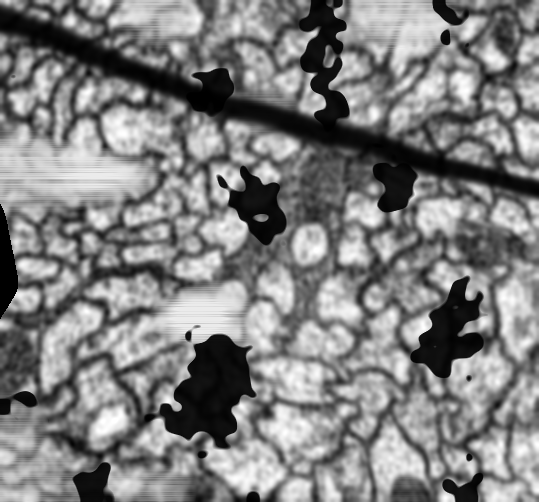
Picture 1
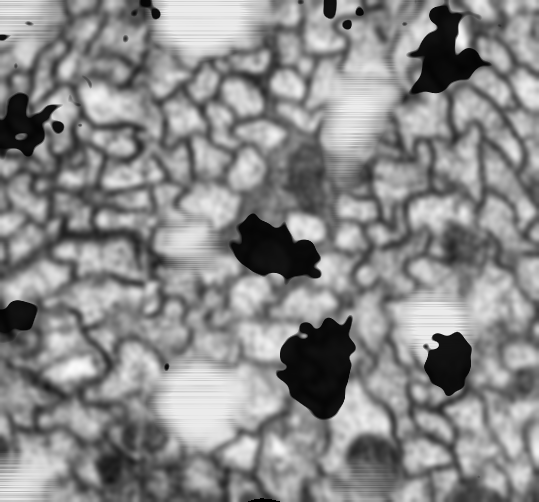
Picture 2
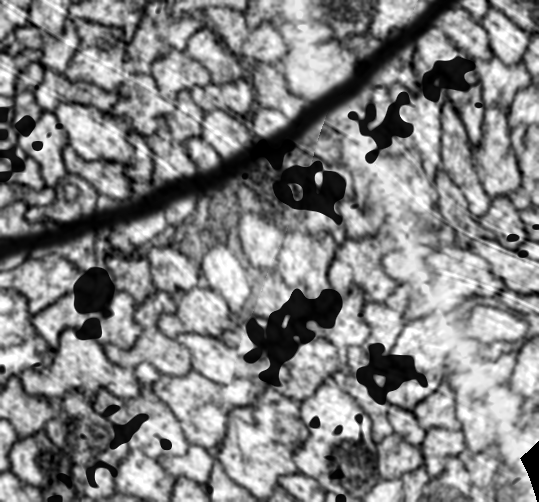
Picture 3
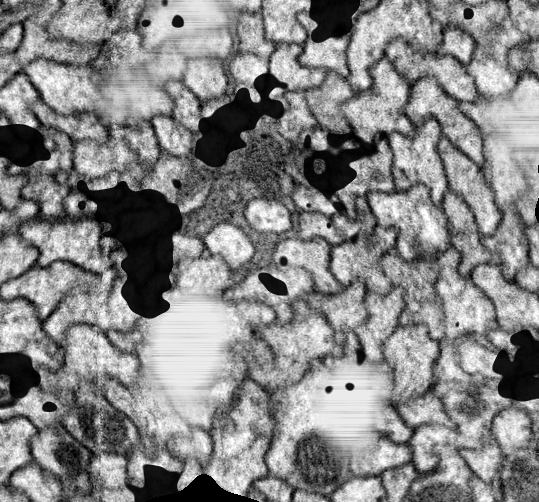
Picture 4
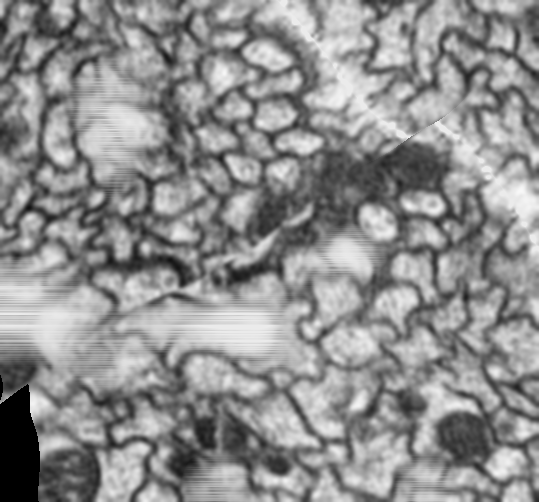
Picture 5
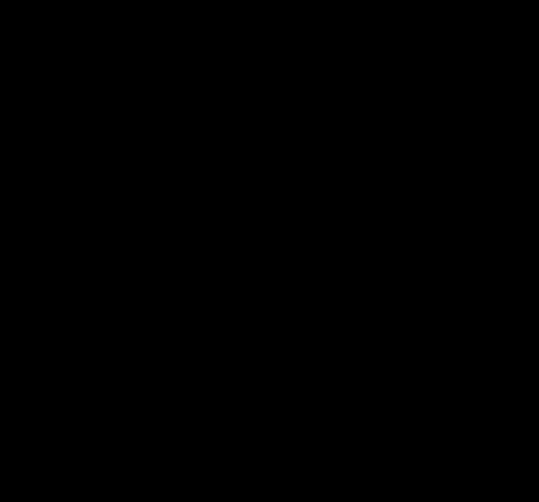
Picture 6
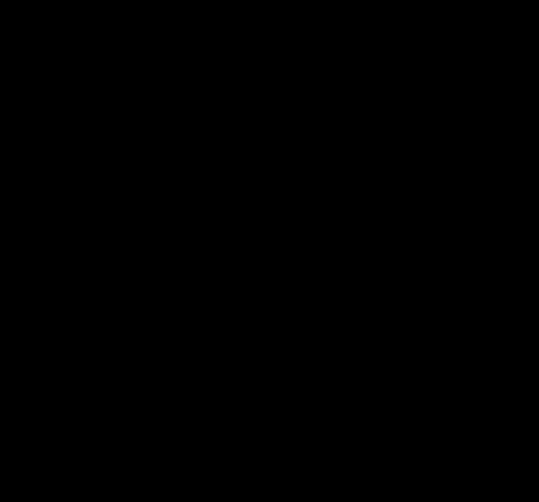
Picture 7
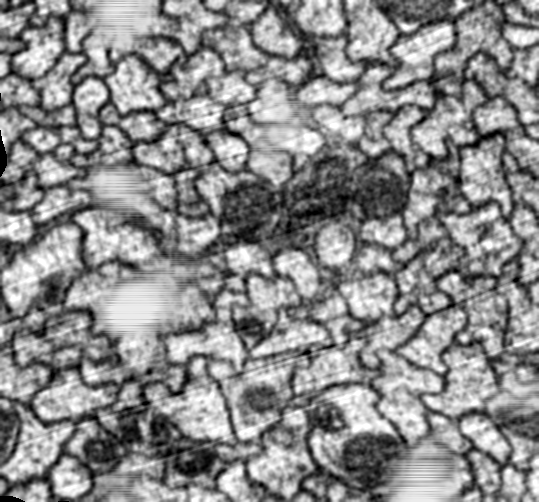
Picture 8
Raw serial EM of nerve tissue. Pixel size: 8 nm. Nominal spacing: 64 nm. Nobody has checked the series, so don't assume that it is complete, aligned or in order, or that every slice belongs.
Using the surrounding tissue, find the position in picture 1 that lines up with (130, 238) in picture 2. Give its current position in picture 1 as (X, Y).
(154, 266)

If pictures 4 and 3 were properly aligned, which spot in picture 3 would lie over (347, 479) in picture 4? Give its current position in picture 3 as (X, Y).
(376, 481)

